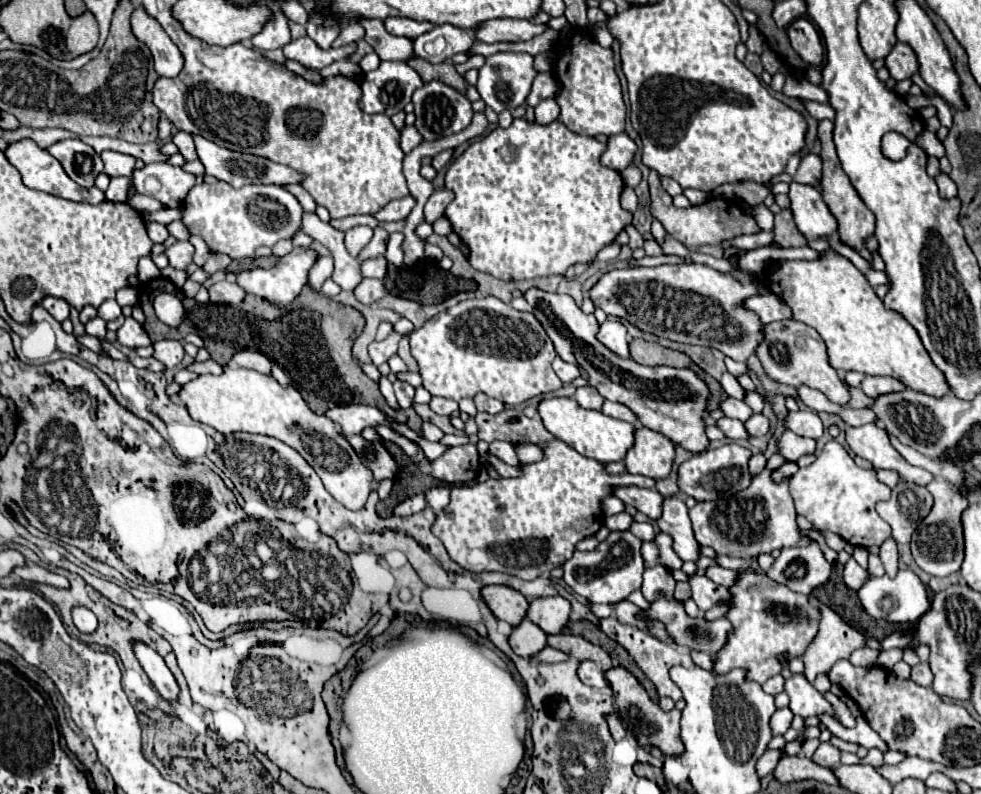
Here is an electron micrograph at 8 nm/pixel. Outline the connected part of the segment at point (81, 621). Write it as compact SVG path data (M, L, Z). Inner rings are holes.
M83 606L73 608L73 624L83 634L93 634L97 630L97 618L95 618L95 614L91 610L83 608Z

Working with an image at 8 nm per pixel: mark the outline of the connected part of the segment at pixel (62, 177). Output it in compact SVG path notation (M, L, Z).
M23 138L23 140L17 140L17 142L11 142L5 150L3 150L5 158L19 170L21 178L23 178L23 184L27 188L33 188L33 190L41 190L41 192L49 192L49 194L55 194L59 198L65 198L65 200L71 200L71 202L85 202L85 204L101 204L105 200L105 194L99 190L99 188L81 188L79 184L75 184L63 170L63 166L57 162L57 158L53 158L47 150L39 148L31 138Z

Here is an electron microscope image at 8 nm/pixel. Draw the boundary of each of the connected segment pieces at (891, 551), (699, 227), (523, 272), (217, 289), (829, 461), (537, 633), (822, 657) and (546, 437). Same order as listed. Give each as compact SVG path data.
M893 538L885 540L885 544L879 546L879 558L881 558L883 566L885 566L885 572L893 578L897 574L897 558L899 558L897 556L897 544L895 544Z
M651 170L651 174L649 174L649 192L651 192L651 216L663 224L663 228L669 232L669 236L679 240L687 248L697 248L703 244L719 244L719 242L739 236L739 234L757 232L755 218L745 214L737 204L731 204L727 200L711 198L709 202L699 204L699 206L675 208L671 196L661 188L659 174L655 170Z
M515 118L509 128L495 128L485 138L473 142L459 158L453 160L453 164L449 166L449 170L445 174L445 188L455 194L453 202L445 210L445 218L451 222L453 232L469 248L469 264L475 270L491 274L499 280L523 280L523 278L541 278L541 276L565 274L567 268L577 264L577 262L595 260L597 252L601 248L605 248L607 244L611 244L617 238L617 234L623 230L623 226L631 222L631 214L619 206L619 196L623 192L623 178L615 170L601 166L601 162L599 162L601 152L605 152L605 144L601 144L599 140L595 140L591 136L579 136L579 134L567 130L559 120L543 126L537 122L529 122L527 118Z
M217 282L209 288L209 300L213 304L241 304L245 300L247 292L235 284L235 282Z
M829 440L811 466L799 468L799 472L789 478L789 492L797 512L803 514L815 530L835 532L849 544L863 548L879 546L891 536L889 524L875 512L875 502L887 500L891 488L877 480L875 468L859 468L837 440Z
M523 618L521 624L515 626L513 632L509 634L509 646L513 648L515 654L523 658L531 658L541 648L547 646L547 634L539 626L535 626L531 620Z
M821 604L821 616L819 634L803 654L809 682L815 682L819 674L827 674L837 660L849 658L853 650L865 646L865 636L851 628L835 610Z
M505 408L499 414L477 414L475 422L479 426L479 440L491 444L493 440L505 440L511 444L547 444L553 442L555 436L549 434L541 420L527 418L521 410Z

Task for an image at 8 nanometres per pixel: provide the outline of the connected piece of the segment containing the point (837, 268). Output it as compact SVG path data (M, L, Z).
M825 250L817 260L779 260L777 264L773 292L791 308L793 320L819 332L835 370L891 376L929 396L949 394L941 370L931 362L915 328L901 314L885 310L867 278L847 258L835 250Z

